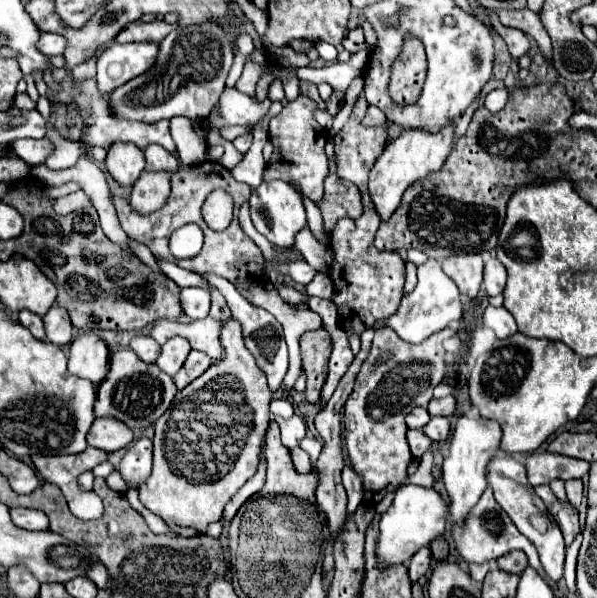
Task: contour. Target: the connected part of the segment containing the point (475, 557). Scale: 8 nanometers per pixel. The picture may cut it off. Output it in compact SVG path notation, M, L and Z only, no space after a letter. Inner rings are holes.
M489 488L483 492L479 502L469 510L465 520L461 524L453 524L451 536L455 540L455 546L457 546L457 550L461 554L461 558L465 562L469 562L469 564L493 562L493 560L501 558L503 554L507 554L511 550L523 550L529 556L529 564L545 578L535 546L517 530L517 526L513 526L511 518L501 510L501 506L497 506L497 500L493 498L493 490L489 490Z

